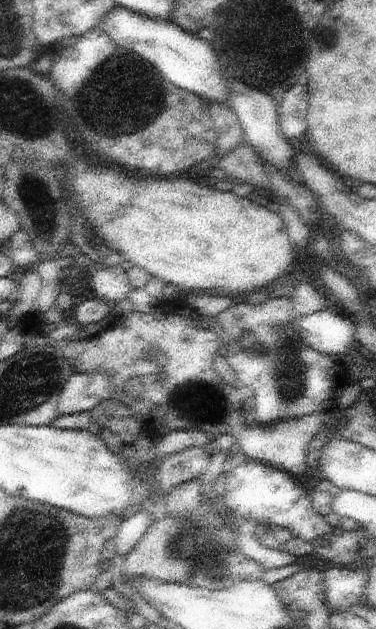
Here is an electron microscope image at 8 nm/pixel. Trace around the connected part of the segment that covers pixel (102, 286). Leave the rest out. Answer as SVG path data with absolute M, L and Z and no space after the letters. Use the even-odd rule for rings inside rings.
M114 265L96 272L93 290L98 297L105 299L111 305L124 300L133 290L128 282L128 273L120 265Z

